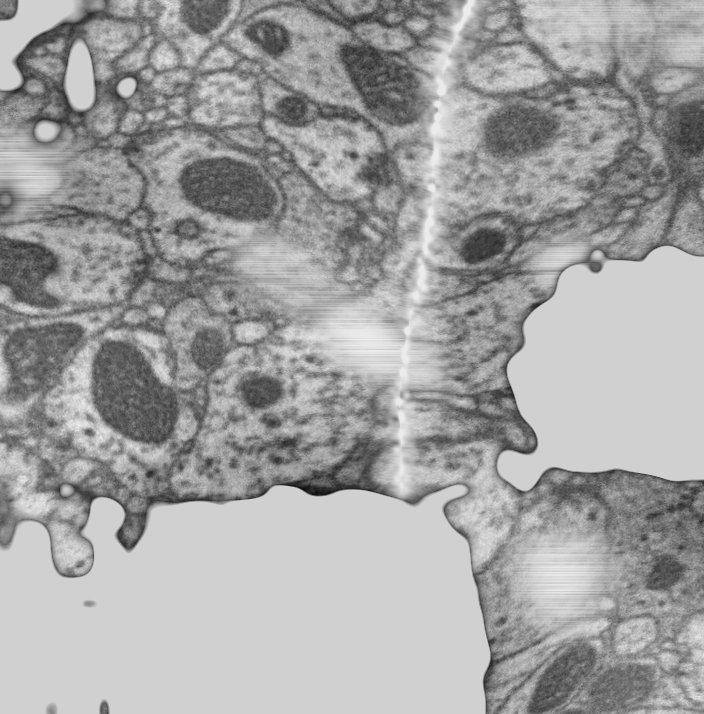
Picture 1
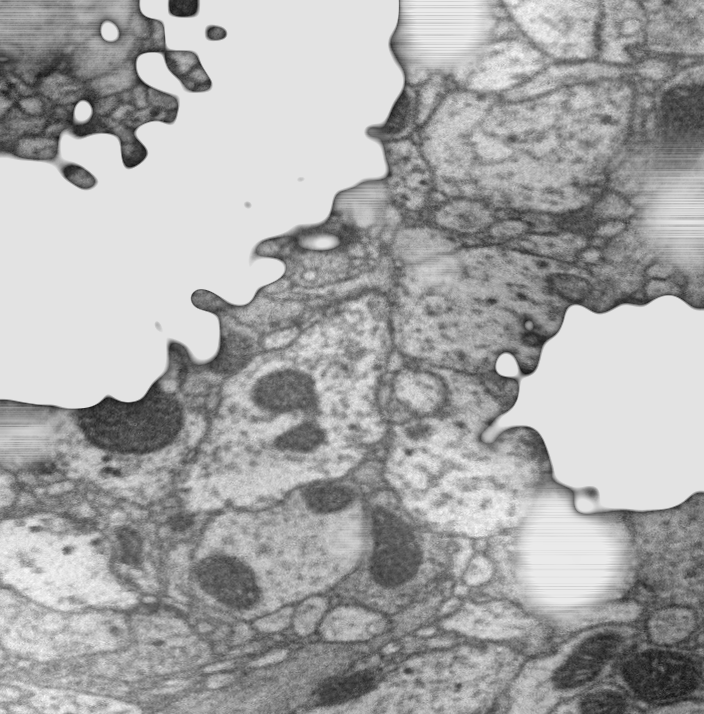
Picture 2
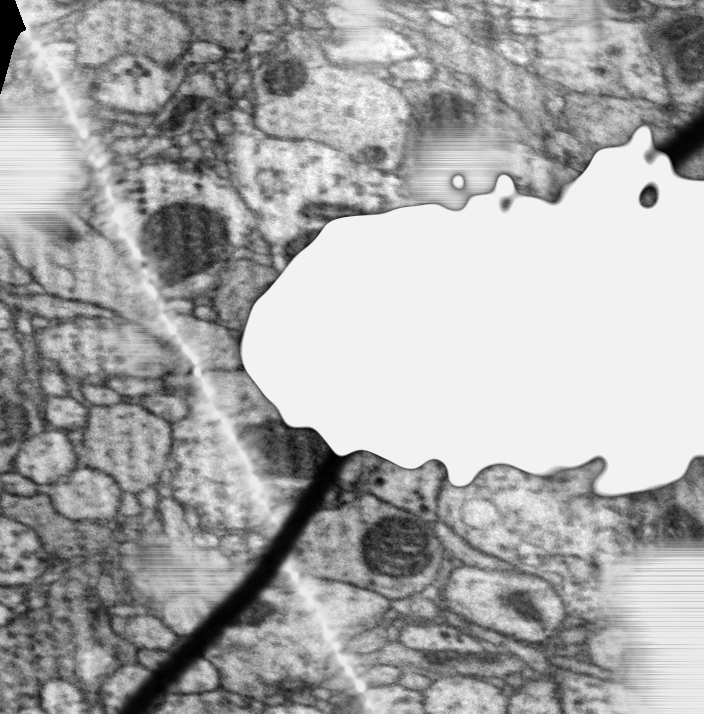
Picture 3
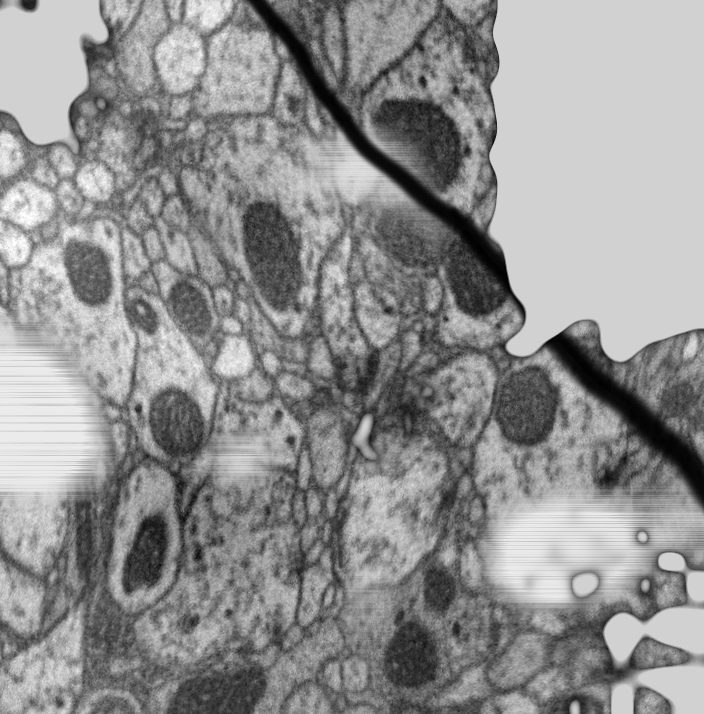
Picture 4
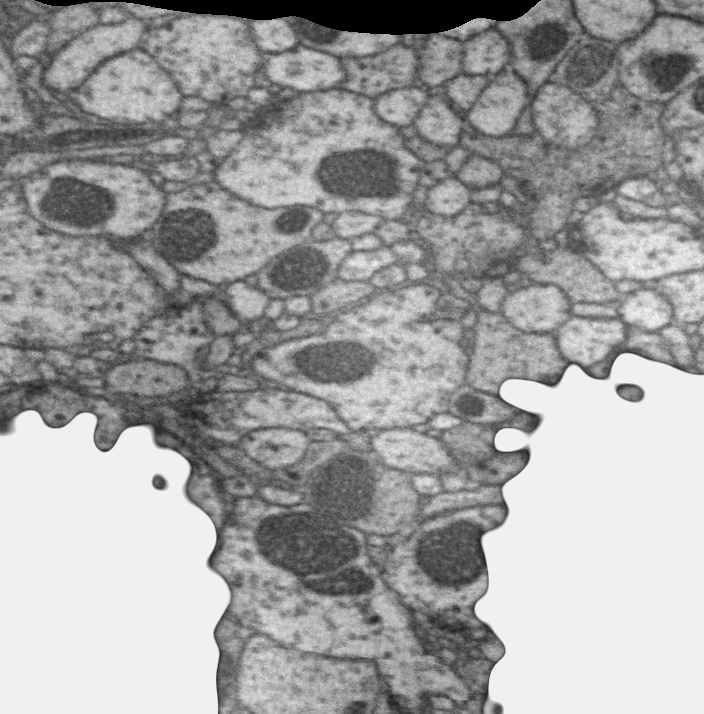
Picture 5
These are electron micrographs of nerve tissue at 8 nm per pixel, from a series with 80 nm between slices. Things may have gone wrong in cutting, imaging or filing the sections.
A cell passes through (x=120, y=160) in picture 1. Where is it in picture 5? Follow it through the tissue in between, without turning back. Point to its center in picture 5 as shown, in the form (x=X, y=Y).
(x=506, y=364)

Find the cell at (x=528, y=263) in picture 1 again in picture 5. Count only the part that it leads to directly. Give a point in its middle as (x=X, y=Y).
(x=12, y=362)

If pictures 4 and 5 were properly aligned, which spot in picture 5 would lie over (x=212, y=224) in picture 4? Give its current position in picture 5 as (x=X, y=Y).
(x=373, y=308)

